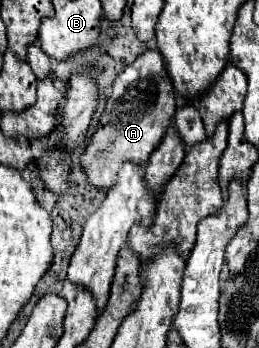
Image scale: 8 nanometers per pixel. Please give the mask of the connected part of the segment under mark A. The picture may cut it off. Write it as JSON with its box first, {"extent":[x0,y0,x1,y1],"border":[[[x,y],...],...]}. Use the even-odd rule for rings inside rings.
{"extent":[81,50,175,188],"border":[[[145,50],[131,66],[117,74],[113,92],[107,98],[105,112],[99,120],[99,128],[89,140],[85,154],[81,156],[81,166],[85,168],[89,182],[99,188],[109,188],[115,184],[115,172],[119,172],[119,164],[123,164],[123,160],[145,162],[159,146],[163,132],[167,132],[175,108],[173,84],[167,74],[163,56],[159,50]]]}

